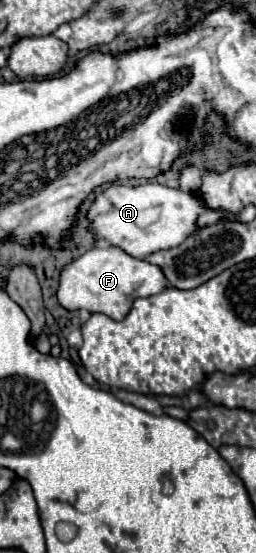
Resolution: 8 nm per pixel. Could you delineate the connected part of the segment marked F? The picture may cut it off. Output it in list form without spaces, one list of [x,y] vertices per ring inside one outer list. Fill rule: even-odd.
[[[110,246],[110,248],[92,248],[74,262],[66,264],[60,272],[60,284],[56,296],[62,308],[66,310],[100,312],[110,316],[112,320],[122,320],[136,298],[158,294],[164,288],[166,288],[164,274],[160,274],[158,266],[132,258],[122,250]]]

